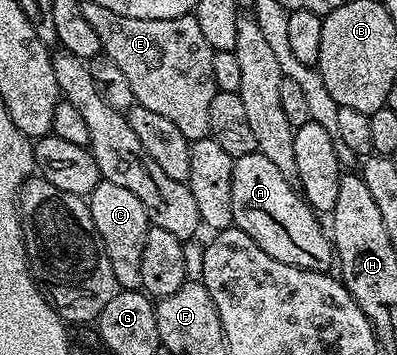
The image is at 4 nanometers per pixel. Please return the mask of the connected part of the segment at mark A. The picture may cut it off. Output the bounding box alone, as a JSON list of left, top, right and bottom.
[231,152,335,270]

